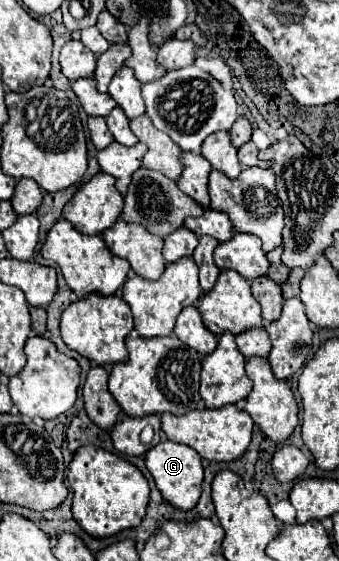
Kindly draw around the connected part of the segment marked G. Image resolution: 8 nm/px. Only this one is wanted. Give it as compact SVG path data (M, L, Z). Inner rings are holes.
M165 439L157 447L153 447L153 451L149 451L149 455L145 455L145 465L147 465L149 473L153 475L155 485L167 503L171 503L173 507L177 507L181 511L191 511L197 505L197 501L201 497L203 463L201 463L201 457L191 447Z

